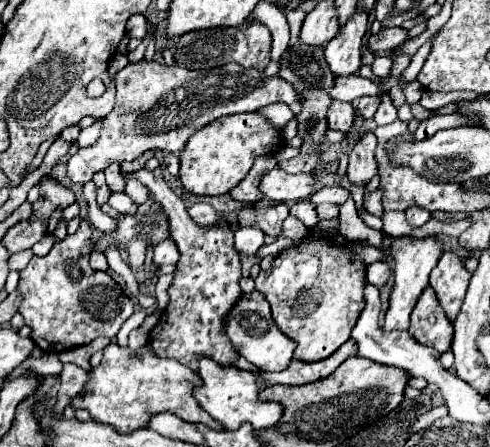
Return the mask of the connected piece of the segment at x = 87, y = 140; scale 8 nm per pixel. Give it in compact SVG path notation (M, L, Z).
M98 118L92 126L88 126L88 128L84 128L84 130L80 132L80 136L78 136L76 144L78 144L78 146L82 146L82 148L92 146L92 144L98 140L98 134L100 134L100 132L102 132L102 120Z

